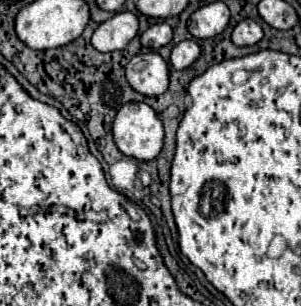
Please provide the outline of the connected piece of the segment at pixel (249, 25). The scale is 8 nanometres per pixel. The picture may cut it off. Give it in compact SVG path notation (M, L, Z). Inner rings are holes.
M245 18L235 26L231 38L233 38L233 44L237 44L237 46L251 46L263 38L263 30L255 20Z

